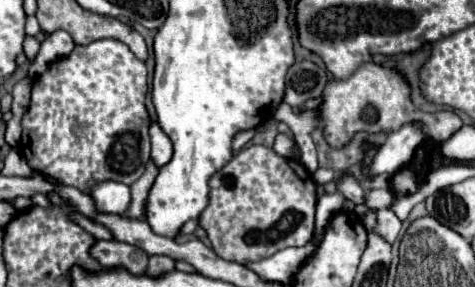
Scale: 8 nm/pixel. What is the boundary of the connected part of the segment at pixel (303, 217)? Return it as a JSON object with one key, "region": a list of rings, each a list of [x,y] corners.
{"region":[[[249,145],[211,177],[209,203],[199,225],[207,231],[213,251],[225,261],[259,261],[287,247],[303,247],[313,239],[315,203],[315,181],[299,161],[289,163],[265,145]]]}

